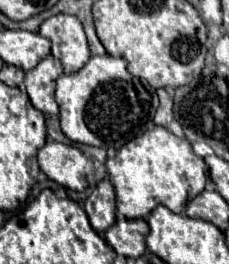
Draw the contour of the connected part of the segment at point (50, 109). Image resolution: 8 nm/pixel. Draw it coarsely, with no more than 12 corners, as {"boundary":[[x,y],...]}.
{"boundary":[[43,58],[25,72],[27,96],[39,112],[55,116],[60,60]]}

